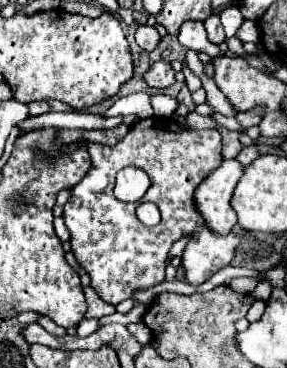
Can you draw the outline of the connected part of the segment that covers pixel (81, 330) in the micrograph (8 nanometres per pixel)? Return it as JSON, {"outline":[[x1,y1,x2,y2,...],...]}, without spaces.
{"outline":[[88,318,88,320,82,322,82,326,78,326,78,336,90,336,96,330,100,330,100,320,98,318]]}

